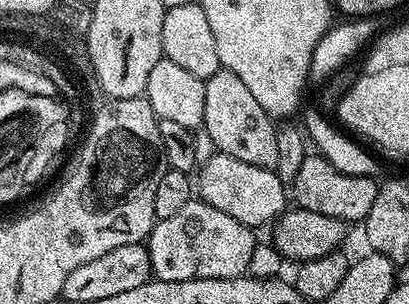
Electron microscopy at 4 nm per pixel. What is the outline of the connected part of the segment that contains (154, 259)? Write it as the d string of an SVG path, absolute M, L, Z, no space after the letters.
M192 200L185 204L185 208L181 208L181 212L156 221L145 242L151 257L151 273L161 282L180 282L194 278L238 278L246 275L247 265L255 254L255 238L251 234L254 234L252 227L241 224L241 220L233 220L233 216L225 216L225 212L201 200Z

